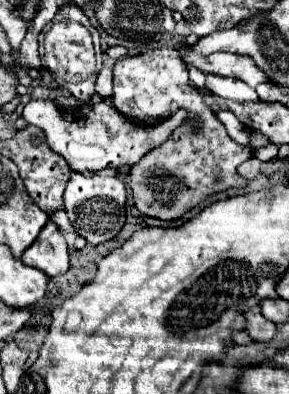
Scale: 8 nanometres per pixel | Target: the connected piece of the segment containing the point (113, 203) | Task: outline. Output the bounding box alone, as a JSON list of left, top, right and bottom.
[63,172,127,246]

